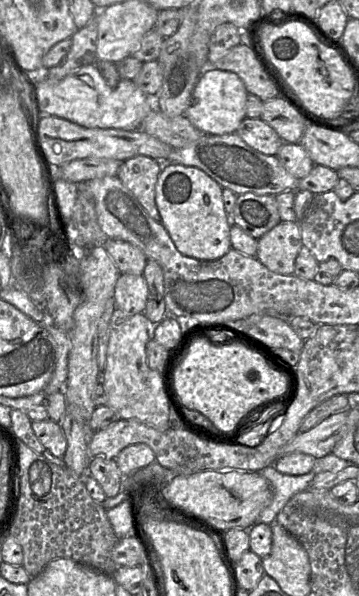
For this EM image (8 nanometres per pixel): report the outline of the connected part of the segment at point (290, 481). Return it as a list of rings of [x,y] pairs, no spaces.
[[[274,465],[258,471],[264,476],[272,487],[272,501],[260,513],[257,522],[271,524],[277,514],[286,505],[290,498],[310,487],[316,472],[311,471],[304,475],[287,475],[276,470]]]

